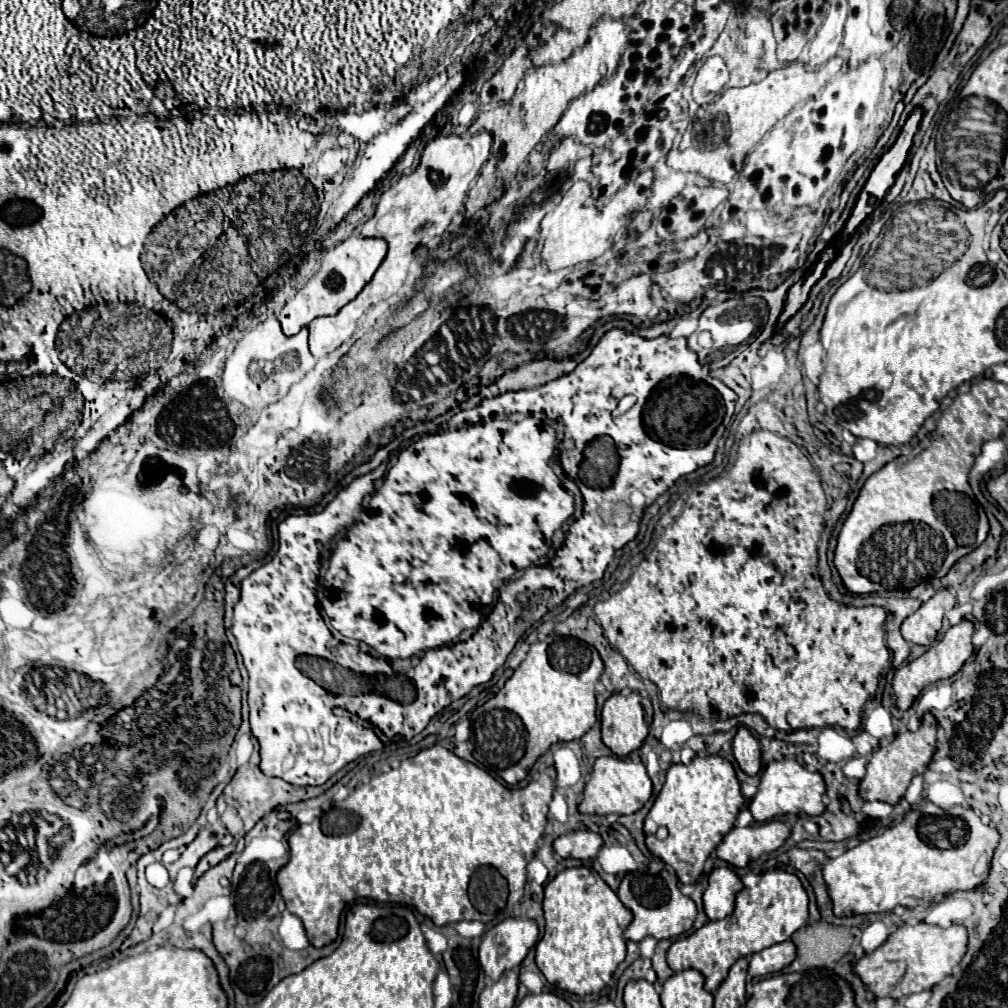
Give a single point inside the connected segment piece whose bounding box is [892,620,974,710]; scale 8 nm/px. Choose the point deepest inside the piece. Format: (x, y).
(945, 658)

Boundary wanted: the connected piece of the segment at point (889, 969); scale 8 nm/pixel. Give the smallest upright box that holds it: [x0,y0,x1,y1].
[854,922,968,1000]

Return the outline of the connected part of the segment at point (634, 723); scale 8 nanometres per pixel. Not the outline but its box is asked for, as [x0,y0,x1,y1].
[602,692,652,756]

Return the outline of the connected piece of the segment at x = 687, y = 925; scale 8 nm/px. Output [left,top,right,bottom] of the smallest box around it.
[618,862,696,942]

